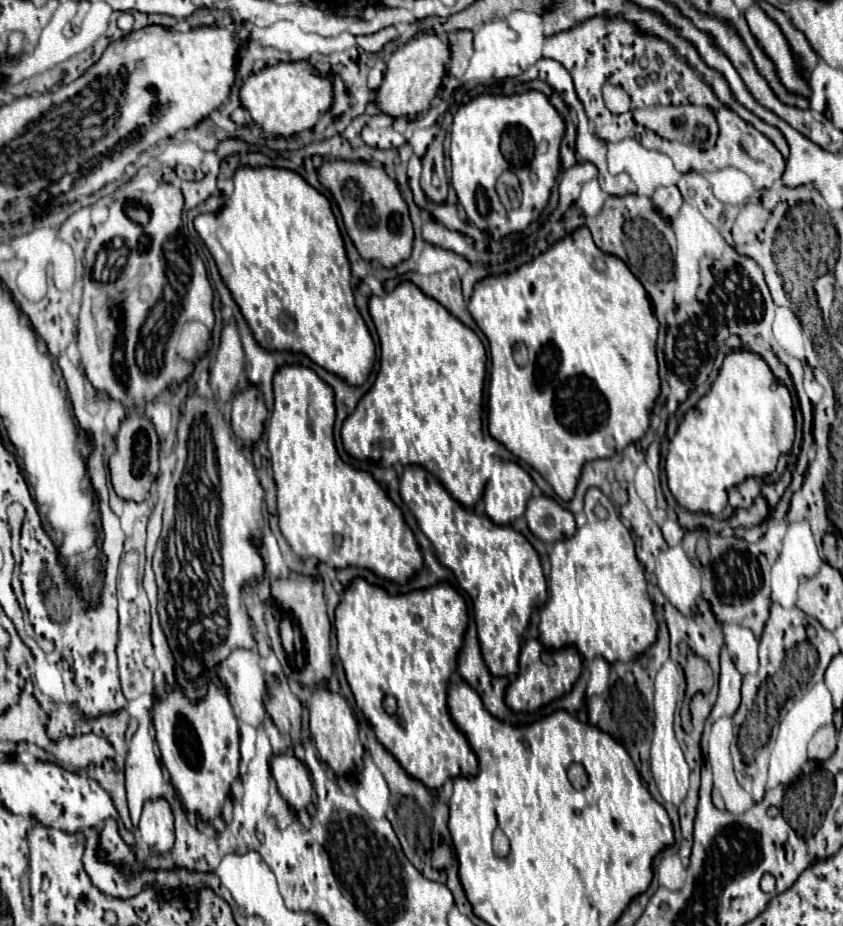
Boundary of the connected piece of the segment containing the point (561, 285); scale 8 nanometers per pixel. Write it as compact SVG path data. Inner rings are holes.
M581 227L575 233L567 235L565 239L561 239L559 243L549 247L549 251L535 257L531 263L521 265L517 271L505 273L505 275L499 275L499 277L485 277L483 281L479 281L475 285L473 295L471 295L469 311L471 311L473 319L475 319L475 323L479 325L479 329L485 333L485 337L489 341L489 353L491 353L489 433L491 433L493 439L497 439L501 445L505 445L515 457L529 463L553 487L553 491L563 501L573 499L573 493L575 493L575 487L577 487L577 481L581 477L581 469L583 469L585 463L595 461L595 459L613 457L617 451L623 451L627 445L639 441L647 433L649 415L651 415L653 403L655 403L655 399L659 397L659 391L661 391L659 363L657 363L657 355L655 355L659 321L657 321L657 317L653 313L649 295L645 293L643 285L633 277L633 273L627 269L627 265L623 261L617 261L617 257L609 257L609 255L601 253L601 249L597 249L597 245L593 243L593 237L591 237L587 227ZM595 259L601 259L605 263L603 271L593 267ZM519 341L525 343L525 347L527 347L529 361L525 365L517 365L515 359L513 359L513 345L519 343Z

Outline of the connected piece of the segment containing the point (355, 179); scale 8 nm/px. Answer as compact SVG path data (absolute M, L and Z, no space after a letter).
M329 161L319 171L319 181L335 197L347 235L365 261L379 261L383 267L395 267L409 259L413 247L413 225L407 205L383 167L369 167L363 161Z

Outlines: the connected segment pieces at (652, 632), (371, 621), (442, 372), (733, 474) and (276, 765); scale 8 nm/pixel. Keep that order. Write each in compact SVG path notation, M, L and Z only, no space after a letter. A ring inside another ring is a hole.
M589 489L585 493L585 515L587 523L577 529L571 539L557 541L549 559L549 599L541 611L539 631L541 643L549 651L557 651L563 647L573 647L583 659L591 661L593 657L603 657L609 663L615 661L633 661L645 649L649 649L657 639L657 621L653 615L653 603L647 595L647 583L643 575L643 567L635 557L635 543L629 529L619 521L611 501L601 493L601 489ZM601 503L607 509L607 519L597 519L593 509Z
M353 579L335 609L338 656L357 707L367 717L381 745L385 745L411 779L423 783L427 789L441 789L447 779L475 777L479 771L475 753L469 749L465 735L453 725L447 711L447 683L457 667L457 653L463 645L465 629L465 601L449 583L393 597L379 587L369 585L365 579ZM387 695L397 699L395 715L389 715L383 709L383 699Z
M401 283L397 285L391 293L387 293L385 297L371 297L369 299L369 315L375 323L377 335L379 335L379 343L381 348L380 369L375 379L375 385L369 389L369 393L363 395L363 399L357 403L357 409L345 419L343 429L341 429L341 439L343 439L343 447L345 451L359 459L373 459L383 467L393 467L397 463L401 465L421 465L423 469L427 469L429 473L433 473L437 477L437 481L449 491L449 495L465 509L471 509L483 495L485 489L485 477L481 475L481 461L483 461L483 433L481 433L481 407L483 407L483 383L485 383L485 361L487 361L487 353L485 347L481 343L481 339L465 325L461 325L461 321L457 321L457 317L453 317L441 303L433 301L431 297L425 297L425 293L421 293L413 283Z
M749 351L729 353L723 361L723 367L711 391L705 397L701 397L701 401L691 409L691 413L685 415L675 437L669 443L665 471L671 495L683 509L691 513L719 515L727 505L727 491L749 477L763 479L771 475L779 463L779 457L791 451L793 439L795 439L793 403L785 385L781 385L773 377L769 365L765 365L765 361L757 357L757 353Z
M275 755L271 761L271 775L291 811L303 811L309 807L313 785L307 767L297 757Z

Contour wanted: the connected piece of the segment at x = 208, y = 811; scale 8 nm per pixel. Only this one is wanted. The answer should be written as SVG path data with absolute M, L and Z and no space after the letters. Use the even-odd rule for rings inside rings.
M211 683L207 697L199 703L191 703L181 691L165 689L167 695L159 697L153 709L153 723L157 731L157 747L163 765L167 767L171 775L171 783L177 791L177 797L181 801L181 807L187 813L193 813L197 821L213 821L221 815L223 803L231 797L231 785L239 777L239 729L237 729L237 717L231 709L231 703L227 699L227 693L221 685Z

